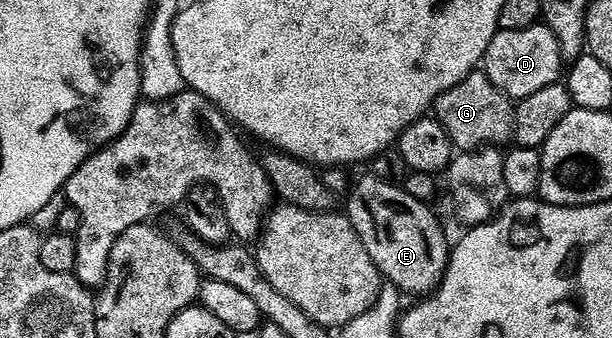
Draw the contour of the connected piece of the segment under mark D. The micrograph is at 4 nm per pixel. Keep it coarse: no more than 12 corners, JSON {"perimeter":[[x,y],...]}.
{"perimeter":[[548,24],[498,30],[483,70],[518,101],[563,76]]}

